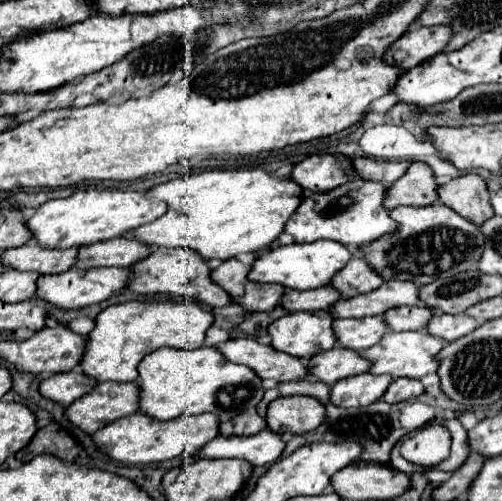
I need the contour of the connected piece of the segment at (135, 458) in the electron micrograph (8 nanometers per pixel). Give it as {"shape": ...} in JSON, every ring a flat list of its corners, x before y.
{"shape":[[135,412,127,418,119,418,109,426,91,434,93,442,105,448,107,456,125,464,151,464,163,462,181,456,183,452,197,452,203,444,213,440,219,434,217,416,201,414,201,416,179,416,177,420,159,422,141,412]]}

